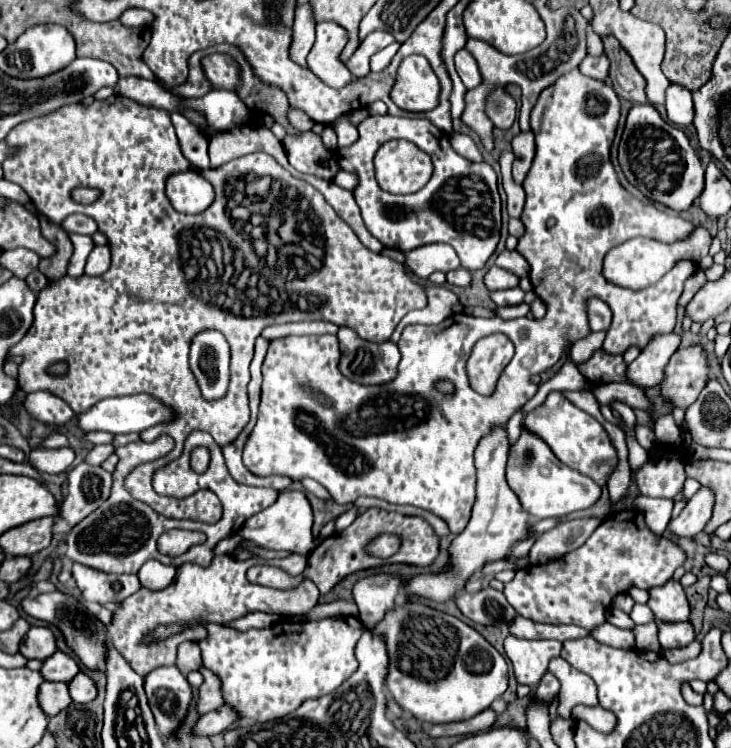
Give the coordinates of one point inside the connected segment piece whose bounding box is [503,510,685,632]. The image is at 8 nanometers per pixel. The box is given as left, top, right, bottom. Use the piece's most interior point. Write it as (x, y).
(577, 588)

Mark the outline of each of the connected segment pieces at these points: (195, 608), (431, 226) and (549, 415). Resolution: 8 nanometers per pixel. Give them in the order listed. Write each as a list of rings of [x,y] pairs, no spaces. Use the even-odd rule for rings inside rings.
[[[221,554],[221,556],[215,556],[211,566],[207,566],[207,568],[201,568],[195,562],[185,562],[183,566],[177,568],[177,574],[175,574],[175,580],[171,582],[171,586],[167,586],[163,590],[141,588],[135,594],[131,594],[129,598],[125,598],[121,602],[121,608],[117,608],[113,612],[113,620],[107,626],[109,638],[113,640],[115,648],[127,658],[131,668],[137,674],[145,676],[159,666],[173,666],[175,656],[177,656],[177,646],[181,642],[185,642],[185,640],[199,642],[199,640],[207,638],[207,630],[197,626],[183,634],[173,636],[171,640],[163,640],[157,644],[143,644],[143,636],[149,634],[159,624],[169,624],[169,620],[213,620],[219,624],[229,624],[249,612],[257,612],[257,610],[267,612],[267,614],[279,614],[279,616],[297,616],[297,614],[307,614],[317,604],[319,590],[307,578],[293,590],[275,590],[275,588],[251,584],[247,580],[245,572],[255,564],[277,566],[291,576],[299,576],[299,574],[303,574],[303,570],[307,566],[307,558],[301,554],[291,554],[289,558],[277,558],[277,560],[251,558],[251,560],[239,562],[229,554]]]
[[[367,116],[357,126],[359,140],[351,146],[339,148],[339,166],[345,172],[357,174],[359,182],[353,188],[355,202],[361,208],[367,230],[385,246],[401,252],[413,248],[445,242],[451,244],[467,270],[479,270],[495,252],[501,228],[501,204],[497,192],[497,174],[487,164],[473,164],[459,156],[449,142],[449,136],[423,118],[395,118],[395,116]],[[393,138],[405,138],[427,152],[433,160],[433,176],[415,194],[395,196],[379,188],[373,172],[375,152]]]
[[[549,392],[547,400],[525,416],[523,428],[531,434],[537,434],[563,464],[589,476],[601,488],[607,484],[609,476],[617,468],[617,450],[611,444],[605,428],[587,412],[573,406],[561,392]]]

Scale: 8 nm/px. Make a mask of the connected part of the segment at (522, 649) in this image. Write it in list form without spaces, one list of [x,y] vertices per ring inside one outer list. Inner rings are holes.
[[[515,636],[505,638],[505,654],[513,664],[513,672],[519,684],[535,688],[547,664],[553,656],[559,656],[561,644],[557,640],[519,640]]]

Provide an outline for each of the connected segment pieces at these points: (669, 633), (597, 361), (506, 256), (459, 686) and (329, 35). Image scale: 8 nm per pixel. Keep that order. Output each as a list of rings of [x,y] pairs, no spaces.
[[[655,622],[659,628],[659,644],[663,648],[683,648],[695,640],[695,632],[689,622]]]
[[[597,350],[585,364],[579,366],[579,370],[593,384],[625,382],[627,364],[623,362],[623,356],[615,356],[615,354]]]
[[[505,249],[499,254],[496,265],[509,270],[509,272],[513,272],[513,274],[517,274],[519,278],[529,274],[529,264],[527,264],[527,260],[525,260],[519,252],[515,252],[515,250],[509,252],[509,250]]]
[[[397,598],[391,612],[387,612],[383,620],[371,628],[371,634],[383,634],[383,642],[387,642],[389,670],[385,688],[403,710],[409,710],[421,722],[443,724],[473,718],[481,710],[487,710],[491,702],[507,690],[505,658],[477,630],[451,614],[429,608],[415,600],[407,602]]]
[[[321,22],[317,24],[315,46],[307,56],[311,72],[321,82],[327,82],[327,86],[335,90],[347,86],[353,80],[347,66],[339,60],[339,54],[345,44],[347,44],[347,32],[341,26],[333,22]]]

